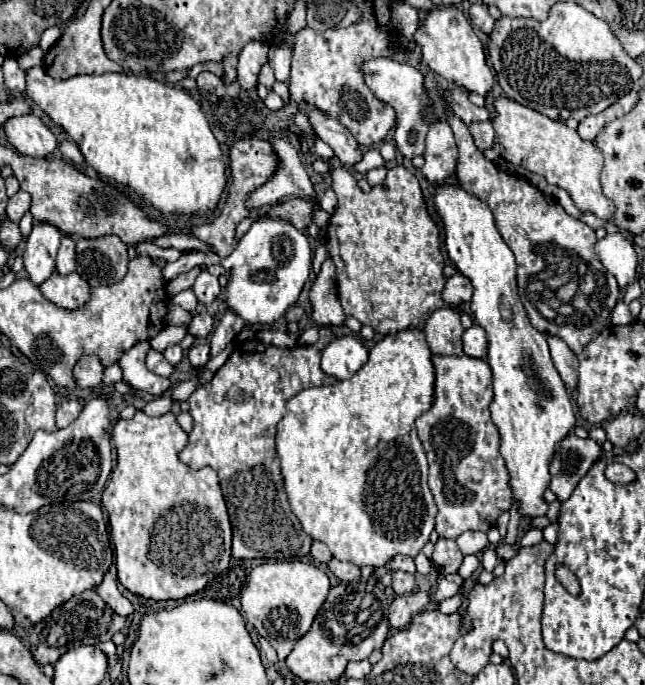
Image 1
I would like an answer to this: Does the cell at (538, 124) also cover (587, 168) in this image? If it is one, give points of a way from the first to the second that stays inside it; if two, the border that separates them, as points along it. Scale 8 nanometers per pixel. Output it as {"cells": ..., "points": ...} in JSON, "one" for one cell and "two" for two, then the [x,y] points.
{"cells":"one","points":[[563,148]]}

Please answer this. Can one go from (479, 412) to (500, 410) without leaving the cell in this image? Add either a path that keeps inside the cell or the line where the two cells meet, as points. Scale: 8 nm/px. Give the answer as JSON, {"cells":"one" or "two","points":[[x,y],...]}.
{"cells":"two","points":[[486,360],[493,372],[494,397],[490,406],[490,418],[500,435],[501,455],[505,459],[507,469],[509,469],[510,486],[512,489]]}

